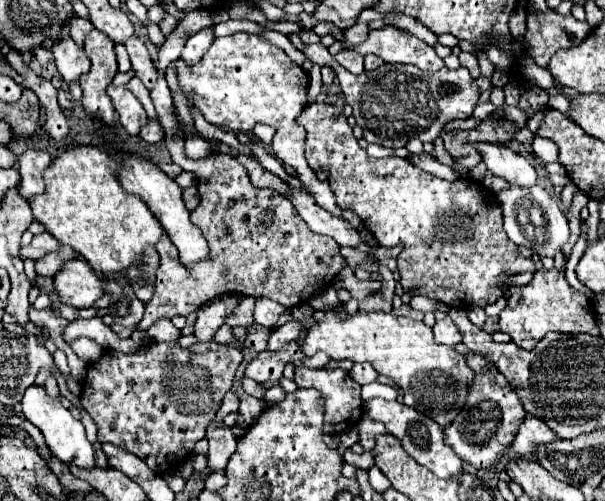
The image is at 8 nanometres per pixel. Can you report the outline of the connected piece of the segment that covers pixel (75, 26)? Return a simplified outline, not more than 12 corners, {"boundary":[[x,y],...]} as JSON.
{"boundary":[[80,16],[70,20],[70,36],[76,44],[94,30],[92,22]]}

